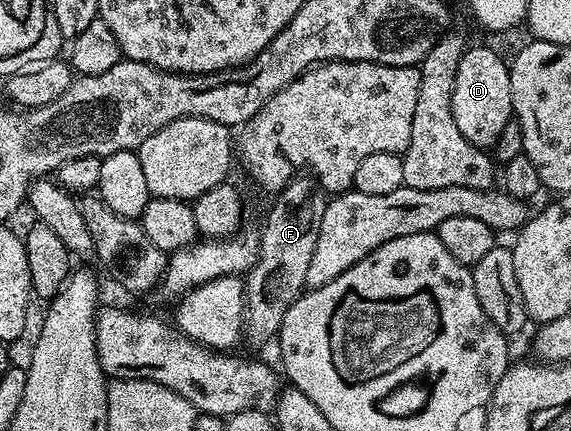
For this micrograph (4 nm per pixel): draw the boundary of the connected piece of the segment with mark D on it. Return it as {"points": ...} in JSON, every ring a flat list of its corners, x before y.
{"points":[[471,45,462,54,460,68,456,68,456,88,452,88,452,116,456,120,456,128,464,132,464,136,472,145,492,148,496,140,500,140,500,132,504,132,504,124,508,124,513,113,510,68,507,59,502,59,490,46]]}

